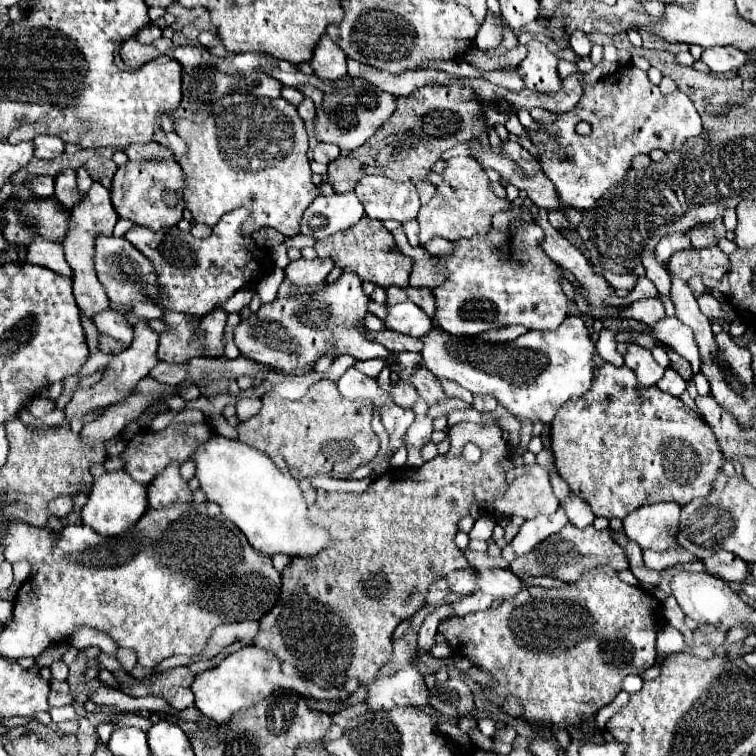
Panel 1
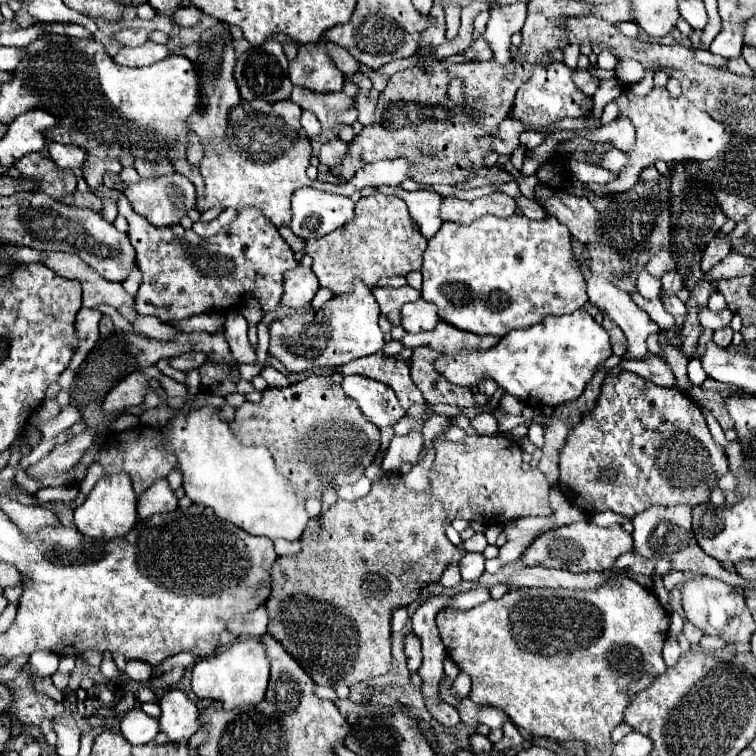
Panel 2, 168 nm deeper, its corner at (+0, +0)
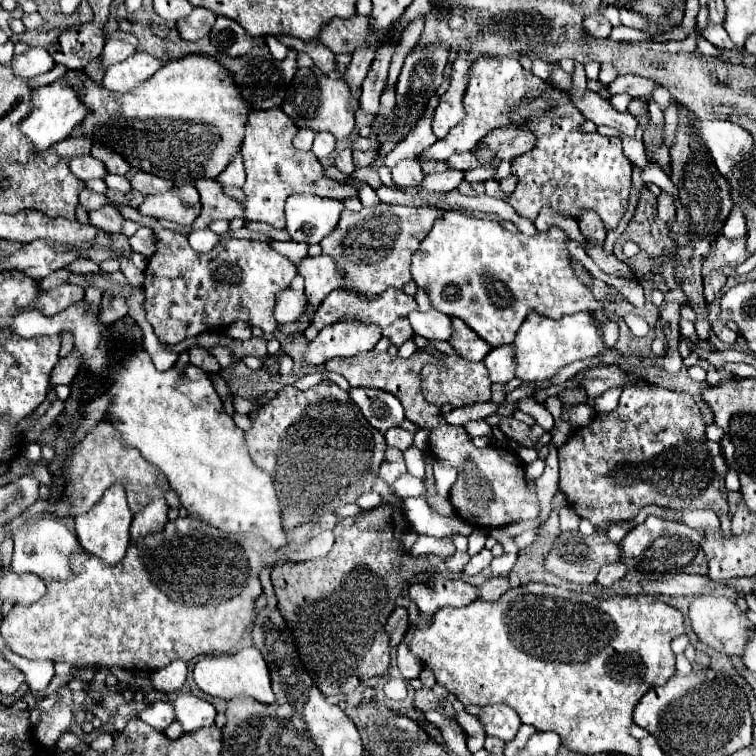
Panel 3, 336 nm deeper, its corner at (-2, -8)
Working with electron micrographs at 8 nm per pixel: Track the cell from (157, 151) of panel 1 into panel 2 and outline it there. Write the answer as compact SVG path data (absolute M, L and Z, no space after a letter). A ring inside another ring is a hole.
M135 160L135 170L139 172L141 178L155 178L155 176L165 176L165 174L173 174L175 172L169 160L161 160L161 162Z

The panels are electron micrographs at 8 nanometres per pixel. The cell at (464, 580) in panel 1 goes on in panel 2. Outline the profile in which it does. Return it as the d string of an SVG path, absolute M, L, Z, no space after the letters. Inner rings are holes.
M465 554L461 560L461 576L463 580L477 580L485 570L483 554Z

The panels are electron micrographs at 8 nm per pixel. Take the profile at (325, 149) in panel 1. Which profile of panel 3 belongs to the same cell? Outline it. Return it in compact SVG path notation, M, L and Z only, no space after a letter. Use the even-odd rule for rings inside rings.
M345 148L337 154L335 158L335 168L339 168L345 176L351 176L353 174L353 160L351 160L351 150Z

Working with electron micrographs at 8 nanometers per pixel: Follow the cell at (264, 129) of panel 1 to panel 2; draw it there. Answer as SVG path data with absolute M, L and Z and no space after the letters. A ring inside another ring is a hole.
M291 100L281 102L241 102L241 114L235 108L231 112L231 128L229 142L221 142L221 146L205 146L205 158L201 162L201 176L205 180L205 196L197 198L197 210L205 212L213 206L223 208L245 208L255 206L263 212L263 216L279 226L289 226L291 210L289 202L293 190L301 186L313 186L317 190L327 192L343 192L351 196L353 192L361 192L367 186L397 186L409 178L409 162L407 160L379 160L375 164L367 164L355 172L355 176L343 186L311 180L307 176L307 168L311 164L311 144L307 134L303 132L299 118L301 108Z

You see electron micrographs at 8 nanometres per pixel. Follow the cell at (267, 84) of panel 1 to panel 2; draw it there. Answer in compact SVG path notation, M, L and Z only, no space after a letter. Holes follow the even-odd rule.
M265 42L261 46L251 46L243 54L239 54L233 76L237 80L241 98L243 100L255 100L257 98L257 100L265 100L265 102L287 100L291 90L293 90L287 66L289 66L289 60L287 60L279 42Z

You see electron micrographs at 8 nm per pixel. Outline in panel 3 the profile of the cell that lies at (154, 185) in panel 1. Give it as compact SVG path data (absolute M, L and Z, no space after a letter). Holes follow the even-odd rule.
M179 184L173 186L169 192L147 196L145 202L137 208L143 216L165 218L177 224L193 224L201 212L199 192L193 184Z

